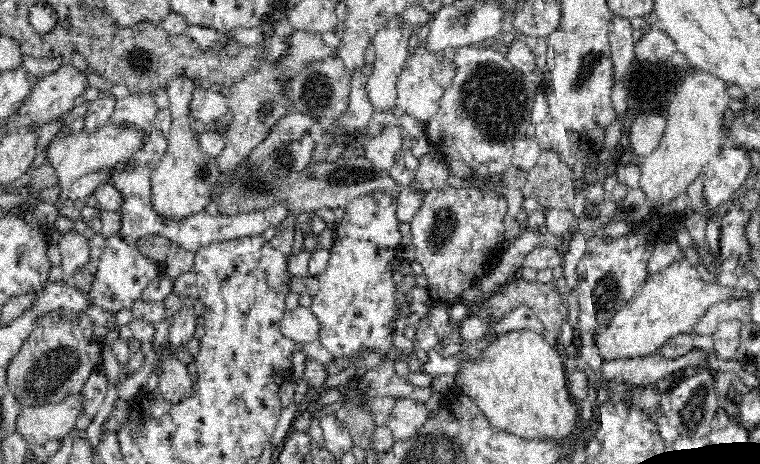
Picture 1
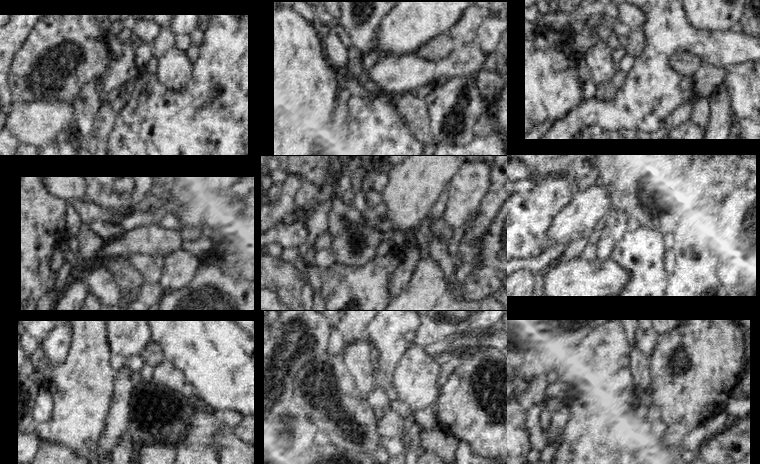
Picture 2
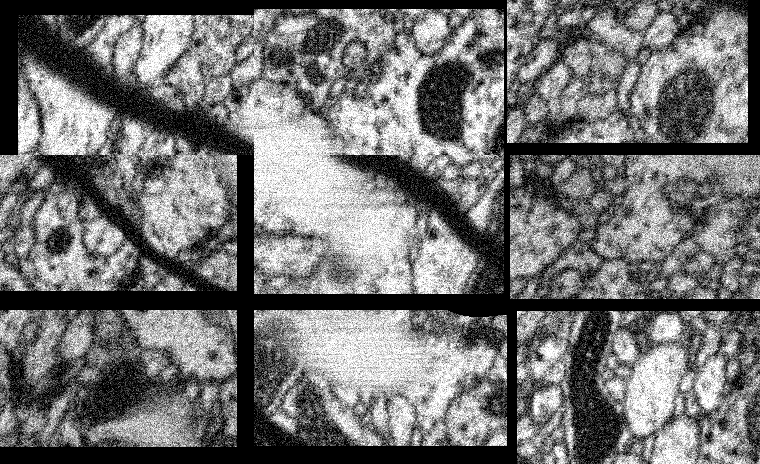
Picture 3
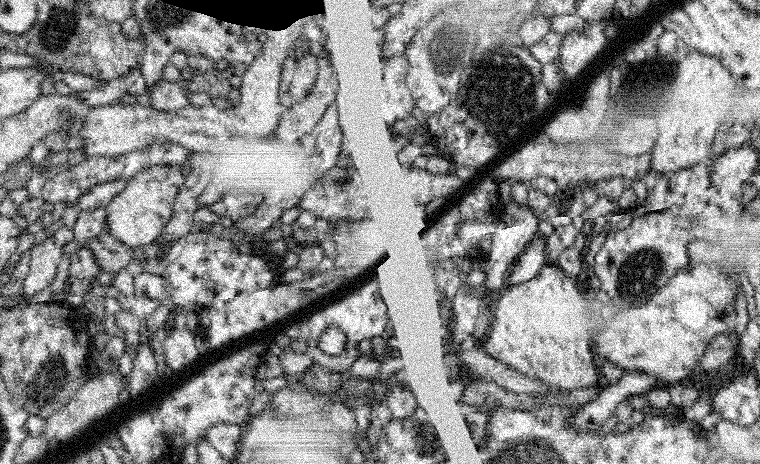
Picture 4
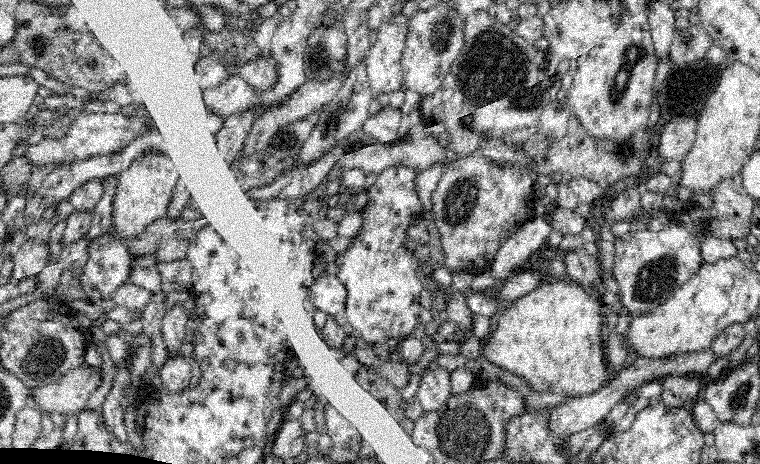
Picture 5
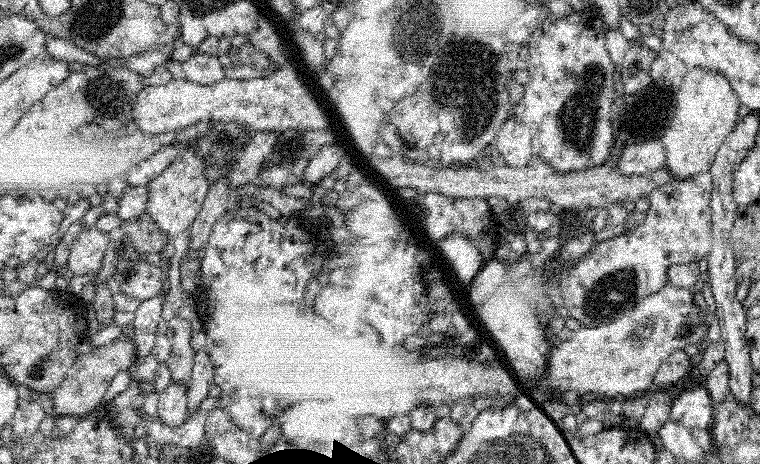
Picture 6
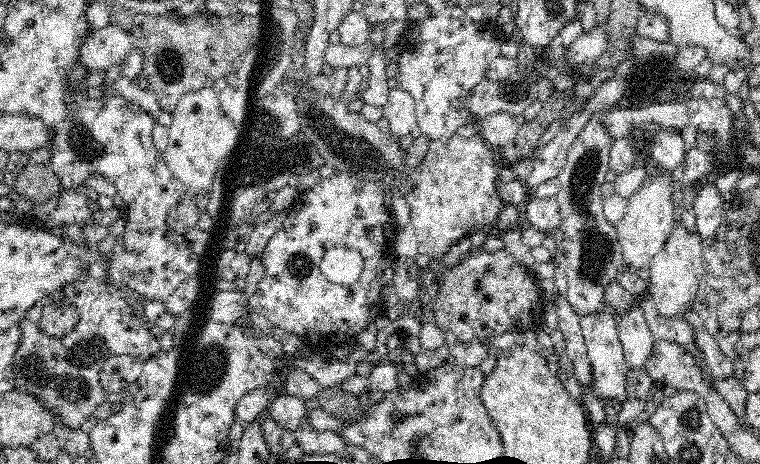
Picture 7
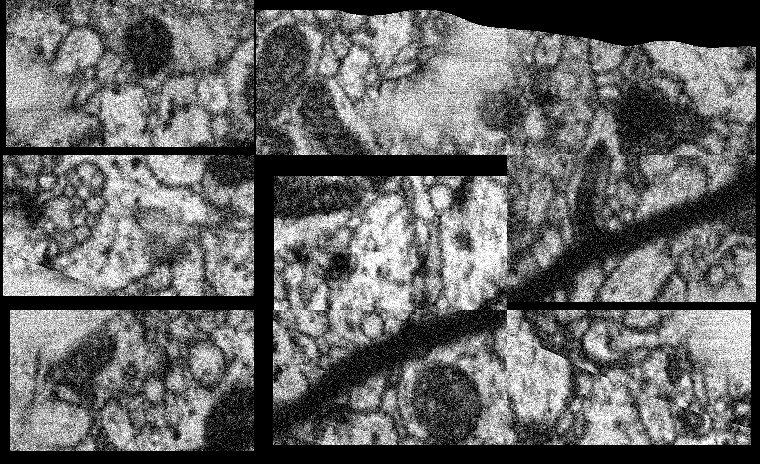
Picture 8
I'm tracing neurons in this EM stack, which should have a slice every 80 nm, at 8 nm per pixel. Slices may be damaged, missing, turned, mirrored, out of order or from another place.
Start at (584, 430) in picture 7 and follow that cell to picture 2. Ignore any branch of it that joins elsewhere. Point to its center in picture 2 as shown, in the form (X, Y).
(280, 62)

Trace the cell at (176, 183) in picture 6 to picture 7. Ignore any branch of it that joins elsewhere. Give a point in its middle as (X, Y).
(203, 135)

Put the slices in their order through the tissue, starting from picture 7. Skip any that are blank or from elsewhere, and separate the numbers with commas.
7, 3, 8, 2, 1, 5, 4, 6

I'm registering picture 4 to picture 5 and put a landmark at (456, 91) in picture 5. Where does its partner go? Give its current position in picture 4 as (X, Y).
(466, 111)

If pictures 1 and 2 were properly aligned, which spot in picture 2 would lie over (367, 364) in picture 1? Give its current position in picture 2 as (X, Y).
(139, 220)

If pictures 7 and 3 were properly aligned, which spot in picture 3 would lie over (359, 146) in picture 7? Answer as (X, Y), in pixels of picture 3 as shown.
(89, 156)

